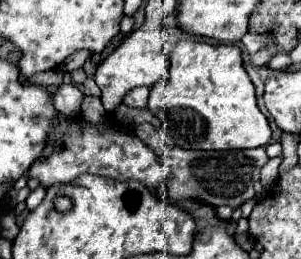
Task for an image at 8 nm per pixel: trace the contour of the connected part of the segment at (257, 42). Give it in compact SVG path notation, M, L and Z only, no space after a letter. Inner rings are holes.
M247 33L241 41L243 41L245 49L249 51L249 55L253 55L253 53L257 53L259 49L263 49L271 39L273 39L271 35L255 35L255 33Z

